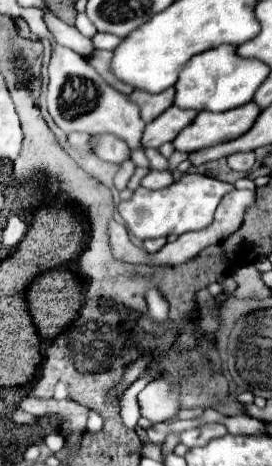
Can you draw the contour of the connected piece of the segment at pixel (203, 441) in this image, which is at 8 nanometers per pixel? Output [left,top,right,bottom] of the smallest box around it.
[181,423,227,447]

